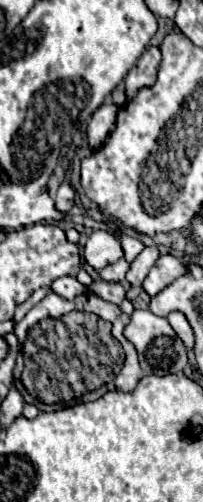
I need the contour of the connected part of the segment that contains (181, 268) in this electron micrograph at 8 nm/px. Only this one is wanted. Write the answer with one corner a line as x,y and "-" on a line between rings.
172,254
160,256
158,262
148,272
142,288
146,290
148,296
156,296
160,290
164,290
168,284
172,284
184,272
186,272
186,264
182,262
182,258
172,256

